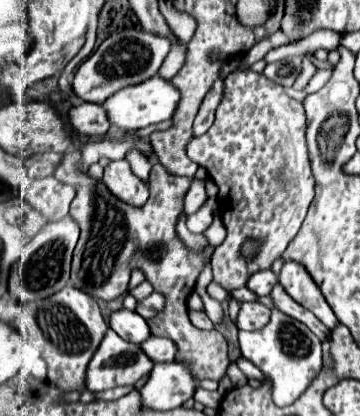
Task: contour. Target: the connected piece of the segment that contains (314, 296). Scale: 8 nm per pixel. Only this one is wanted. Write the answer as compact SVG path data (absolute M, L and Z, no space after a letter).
M285 262L279 274L279 284L295 302L311 310L327 328L333 328L337 324L331 306L327 306L327 300L303 266L299 266L297 262Z

